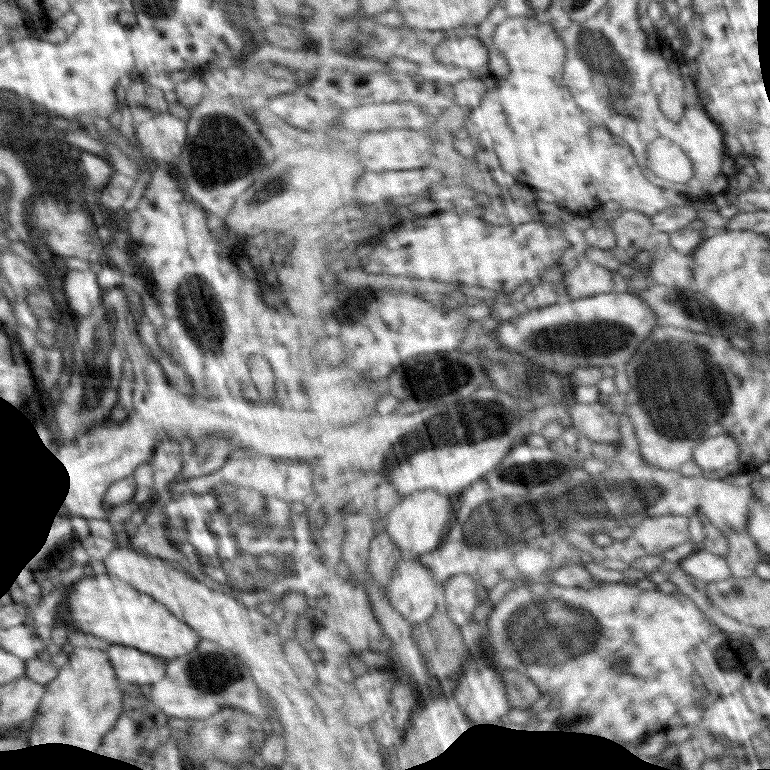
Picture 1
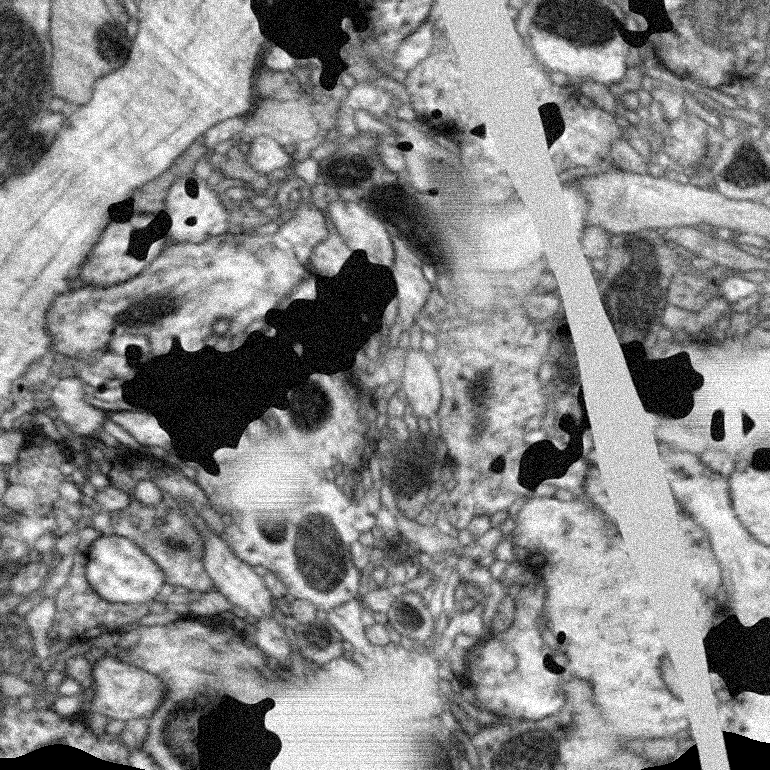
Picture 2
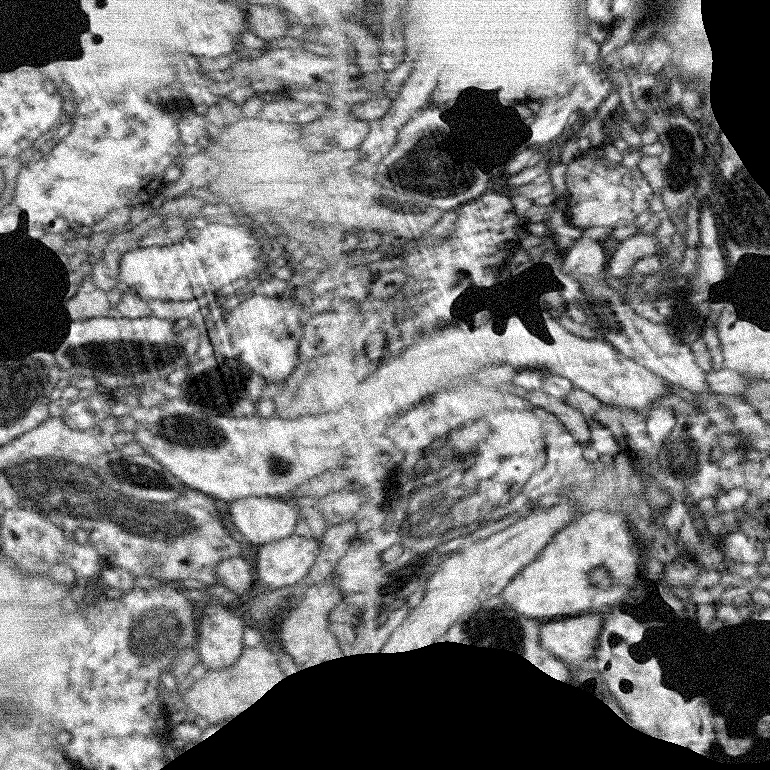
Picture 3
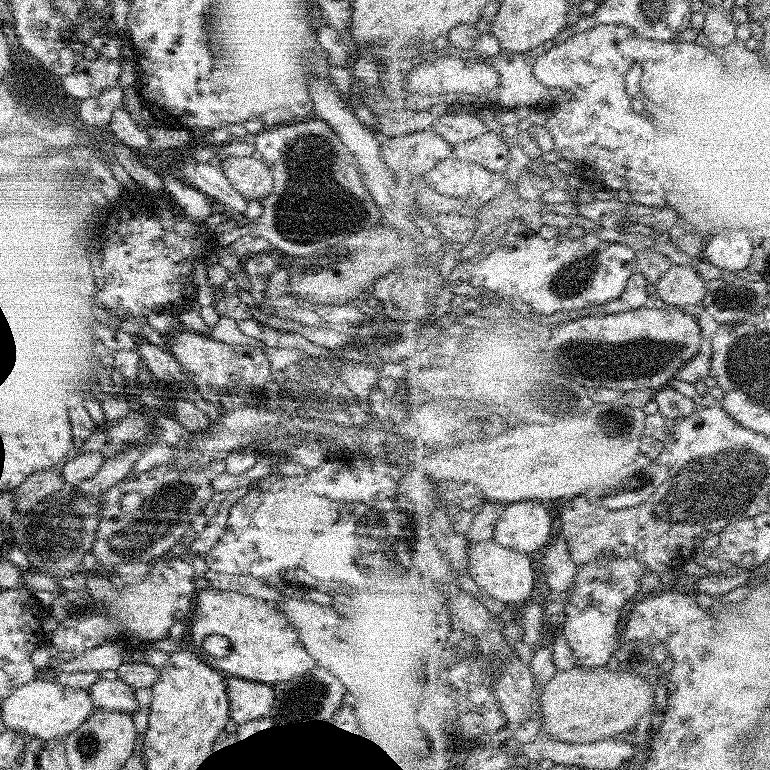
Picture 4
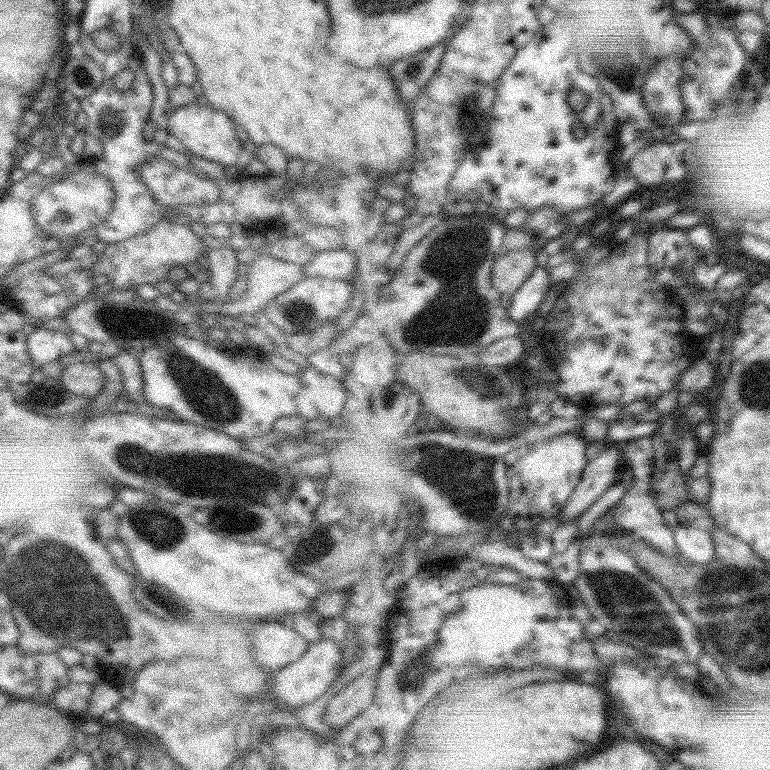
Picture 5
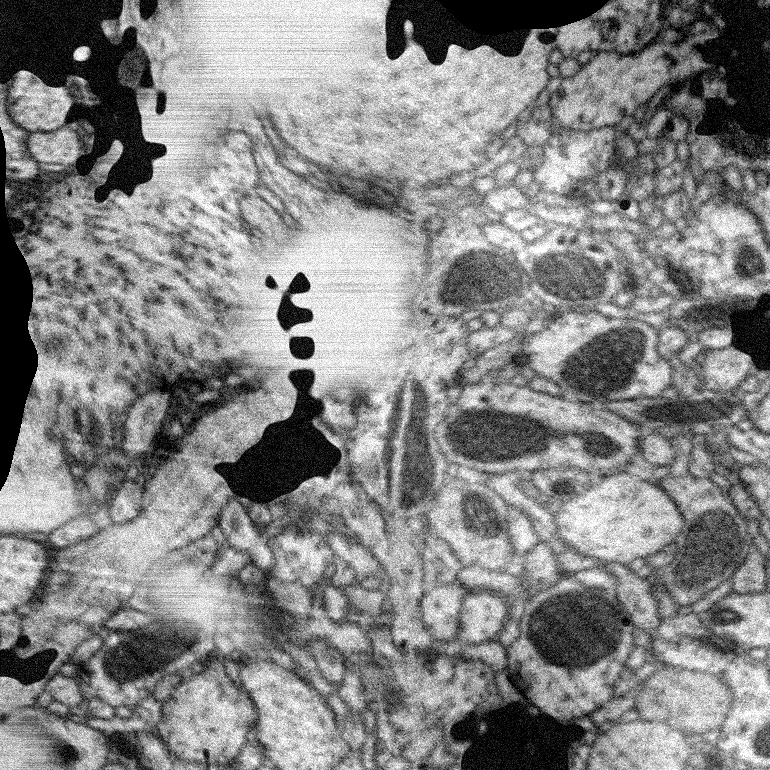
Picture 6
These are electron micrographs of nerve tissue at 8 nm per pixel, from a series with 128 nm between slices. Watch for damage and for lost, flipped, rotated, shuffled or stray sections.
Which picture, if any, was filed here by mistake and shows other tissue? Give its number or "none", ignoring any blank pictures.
2

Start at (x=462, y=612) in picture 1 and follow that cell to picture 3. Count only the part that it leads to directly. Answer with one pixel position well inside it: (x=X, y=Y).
(x=236, y=571)

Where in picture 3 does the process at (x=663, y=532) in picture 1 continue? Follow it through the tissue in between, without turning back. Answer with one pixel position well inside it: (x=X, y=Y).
(x=33, y=544)

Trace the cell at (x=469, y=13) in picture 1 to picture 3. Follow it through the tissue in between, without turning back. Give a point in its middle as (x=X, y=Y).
(x=188, y=21)

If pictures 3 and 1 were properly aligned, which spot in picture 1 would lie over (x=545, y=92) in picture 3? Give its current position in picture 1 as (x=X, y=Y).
(x=108, y=66)

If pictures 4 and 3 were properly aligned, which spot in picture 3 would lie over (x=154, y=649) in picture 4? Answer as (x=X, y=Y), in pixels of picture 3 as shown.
(x=668, y=579)

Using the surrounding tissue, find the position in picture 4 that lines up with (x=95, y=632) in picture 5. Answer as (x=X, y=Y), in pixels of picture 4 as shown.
(x=687, y=513)

